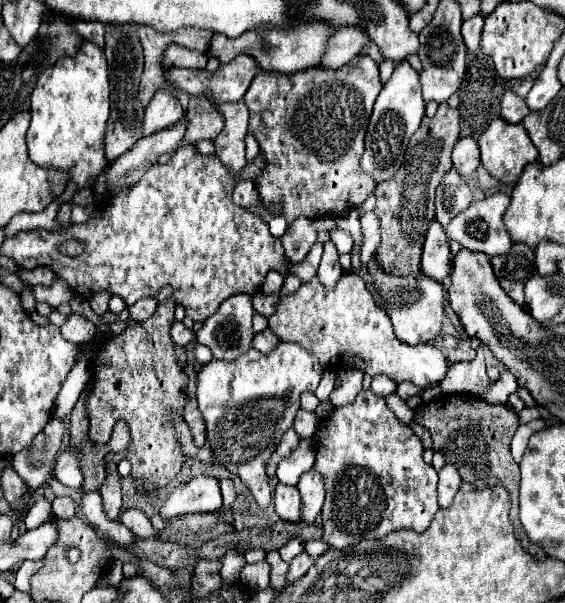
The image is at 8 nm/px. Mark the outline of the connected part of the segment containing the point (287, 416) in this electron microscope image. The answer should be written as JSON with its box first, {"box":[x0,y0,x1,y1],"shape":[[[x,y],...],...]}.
{"box":[197,342,325,508],"shape":[[[279,342],[275,350],[271,350],[269,354],[261,354],[259,350],[251,348],[233,362],[213,358],[197,374],[197,402],[207,422],[207,442],[213,450],[215,464],[221,464],[229,468],[233,474],[237,474],[249,486],[261,508],[267,508],[271,504],[271,488],[267,484],[269,476],[265,474],[265,464],[275,446],[279,444],[281,434],[293,426],[293,418],[299,410],[301,392],[317,390],[323,372],[325,368],[319,366],[315,356],[303,352],[299,344]]]}

